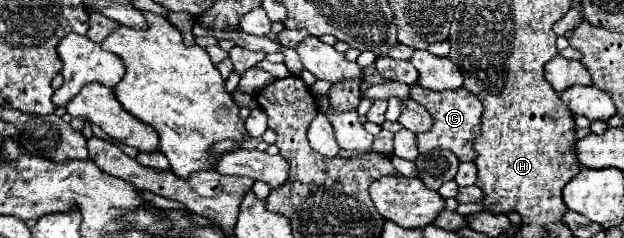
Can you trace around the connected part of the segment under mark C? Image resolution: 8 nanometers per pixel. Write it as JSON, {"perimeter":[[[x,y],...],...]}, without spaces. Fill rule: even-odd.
{"perimeter":[[[414,84],[410,88],[410,98],[416,100],[418,104],[422,104],[430,116],[434,118],[434,124],[428,132],[418,134],[418,150],[420,154],[432,152],[436,148],[442,150],[450,150],[458,156],[460,162],[472,162],[476,158],[476,150],[474,150],[474,140],[480,136],[480,126],[482,126],[482,112],[484,106],[480,104],[480,100],[468,92],[466,88],[456,88],[456,90],[442,90],[442,92],[432,92],[420,84]]]}

